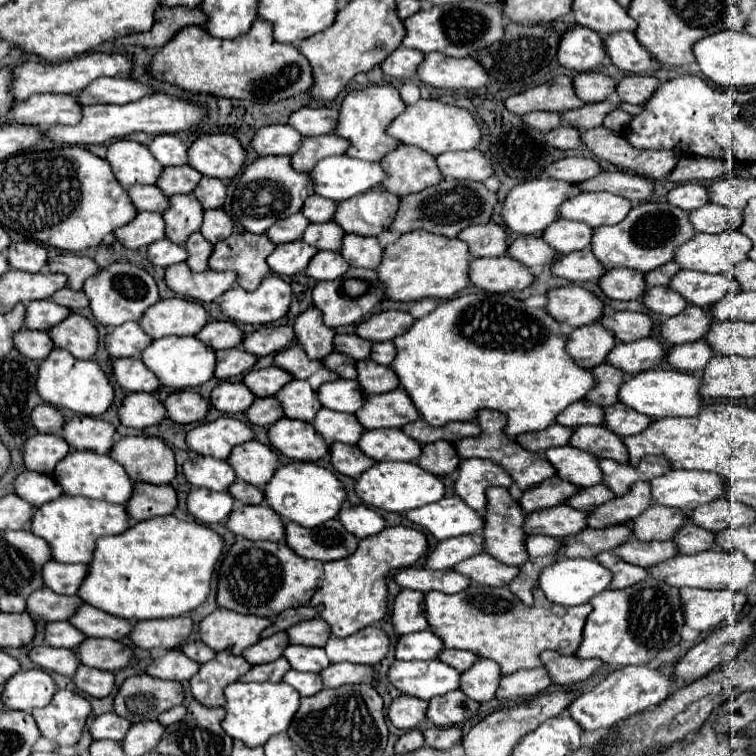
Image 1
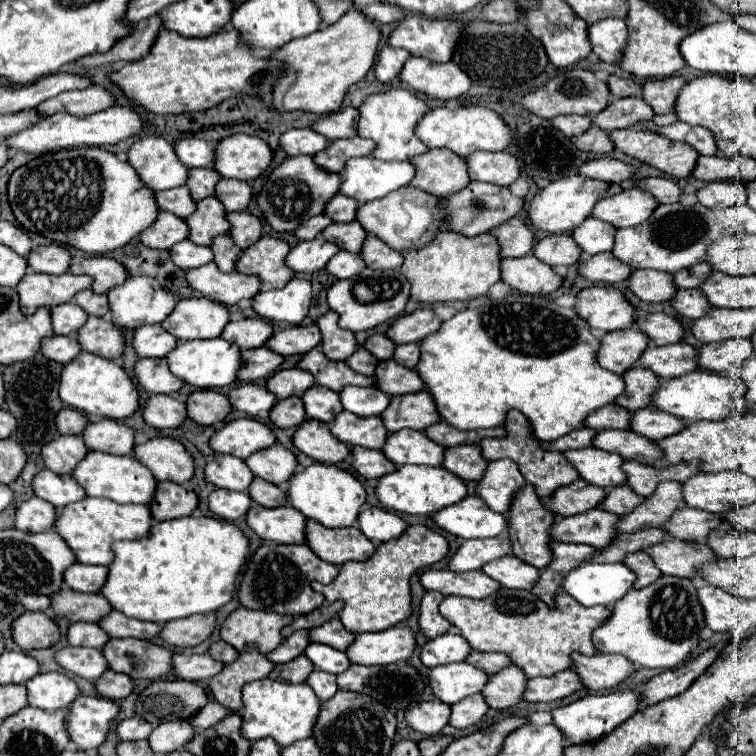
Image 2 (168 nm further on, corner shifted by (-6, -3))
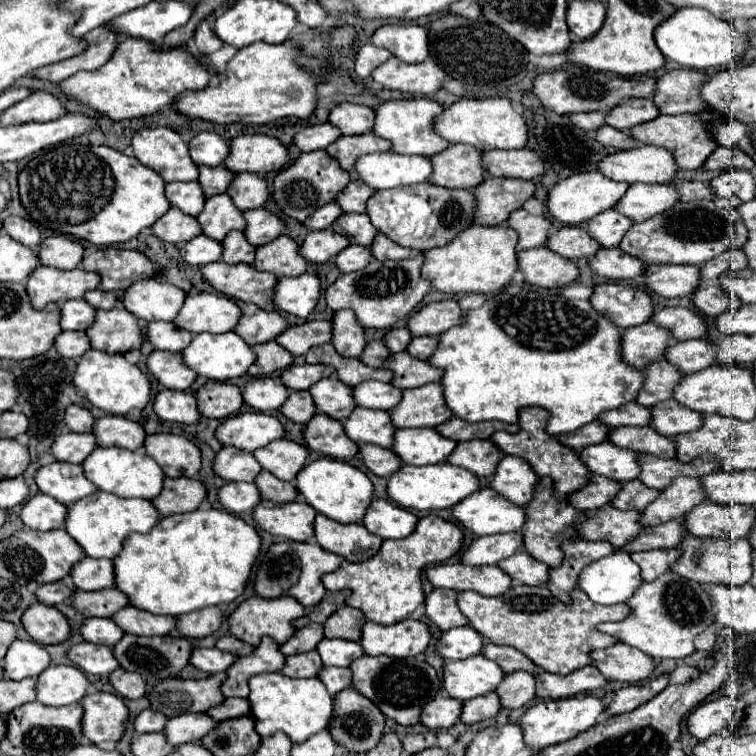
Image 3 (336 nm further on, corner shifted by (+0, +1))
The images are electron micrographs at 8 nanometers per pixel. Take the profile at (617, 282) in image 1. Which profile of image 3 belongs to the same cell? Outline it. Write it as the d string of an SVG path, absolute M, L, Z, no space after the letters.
M675 264L647 266L645 286L663 298L689 296L699 286L699 268Z

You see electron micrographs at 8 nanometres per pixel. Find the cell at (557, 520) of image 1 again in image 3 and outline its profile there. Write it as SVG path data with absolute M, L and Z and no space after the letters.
M617 508L597 510L593 516L587 516L583 524L577 526L577 538L581 540L605 540L615 550L631 542L639 532L639 512L623 512Z

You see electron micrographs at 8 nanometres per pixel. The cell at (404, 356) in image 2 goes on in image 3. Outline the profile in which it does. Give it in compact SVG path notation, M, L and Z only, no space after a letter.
M419 336L419 338L413 338L409 342L407 352L417 360L427 360L431 356L431 352L435 350L435 346L437 346L437 338L435 336Z

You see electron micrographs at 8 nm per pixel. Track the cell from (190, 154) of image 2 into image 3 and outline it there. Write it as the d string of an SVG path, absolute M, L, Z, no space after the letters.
M199 132L187 146L193 162L205 166L219 166L229 154L229 144L213 132Z

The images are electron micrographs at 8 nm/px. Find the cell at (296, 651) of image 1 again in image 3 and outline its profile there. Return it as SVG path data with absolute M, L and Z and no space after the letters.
M321 640L315 648L323 660L323 666L349 666L355 658L363 656L359 642L349 640Z

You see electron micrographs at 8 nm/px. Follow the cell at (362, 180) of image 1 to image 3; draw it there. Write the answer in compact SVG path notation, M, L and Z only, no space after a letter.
M377 152L377 154L365 154L357 158L355 164L355 180L361 180L369 188L387 190L395 186L407 186L407 184L419 184L425 182L431 176L431 162L425 156L403 156L395 152Z

